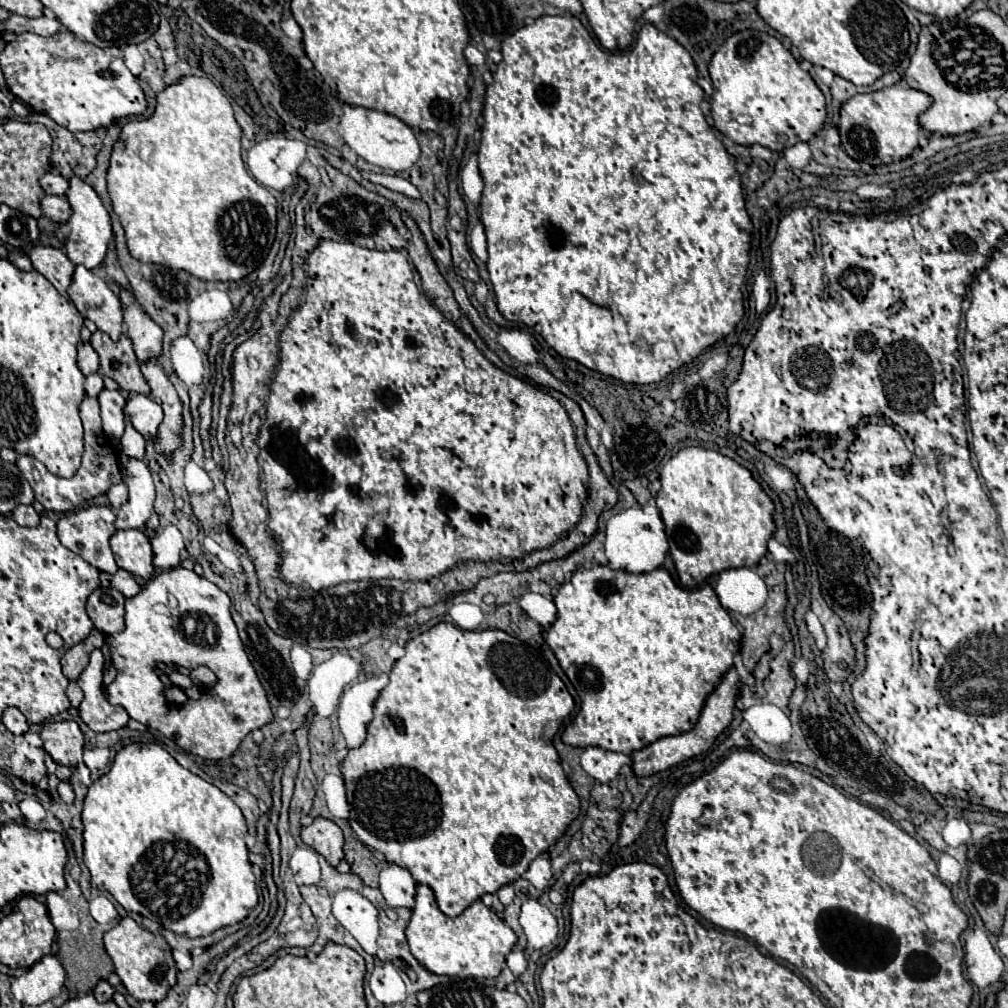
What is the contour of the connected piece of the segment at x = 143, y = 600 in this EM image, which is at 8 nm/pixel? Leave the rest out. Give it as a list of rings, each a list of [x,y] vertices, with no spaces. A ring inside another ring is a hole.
[[[179,566],[155,574],[147,584],[143,584],[141,592],[135,598],[127,598],[125,630],[119,634],[111,634],[107,638],[107,644],[111,644],[111,658],[117,668],[117,678],[107,686],[109,702],[123,706],[133,720],[159,730],[167,738],[173,738],[173,742],[177,742],[177,746],[181,746],[185,752],[215,762],[233,756],[249,732],[273,722],[273,712],[269,708],[267,694],[245,654],[243,642],[237,634],[235,622],[231,620],[229,608],[231,608],[229,596],[223,590],[219,590],[213,582],[205,580],[203,576],[197,576],[193,570]],[[187,620],[195,622],[191,632],[187,632],[185,628]],[[157,662],[169,662],[187,670],[193,670],[197,666],[207,666],[211,672],[215,672],[217,684],[202,692],[197,700],[187,700],[185,706],[173,708],[165,700],[163,682],[153,672],[153,666]]]

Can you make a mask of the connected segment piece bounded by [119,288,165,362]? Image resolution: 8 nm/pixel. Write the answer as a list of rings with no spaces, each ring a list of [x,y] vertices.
[[[121,288],[119,298],[123,302],[123,320],[127,326],[127,336],[133,340],[139,362],[157,360],[163,352],[165,332],[145,314],[131,288]]]

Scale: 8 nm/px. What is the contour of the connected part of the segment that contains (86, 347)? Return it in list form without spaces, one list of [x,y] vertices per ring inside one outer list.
[[[79,342],[77,350],[79,350],[79,368],[81,368],[81,372],[85,376],[97,372],[99,370],[99,358],[97,358],[97,352],[93,350],[93,346],[89,342]]]

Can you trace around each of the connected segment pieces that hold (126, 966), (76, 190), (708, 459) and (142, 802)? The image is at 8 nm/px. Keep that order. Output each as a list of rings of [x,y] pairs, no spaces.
[[[123,918],[113,930],[103,936],[105,950],[115,964],[115,972],[121,978],[127,992],[139,1002],[159,1002],[177,984],[177,968],[171,956],[171,948],[161,934],[151,934],[141,928],[133,918]]]
[[[71,176],[69,180],[71,188],[67,192],[67,200],[73,208],[73,216],[69,220],[69,236],[67,236],[67,242],[65,242],[65,252],[69,256],[69,260],[75,264],[75,266],[85,266],[89,270],[97,270],[103,260],[105,260],[105,254],[107,254],[107,246],[113,238],[113,232],[111,232],[111,220],[109,220],[109,212],[105,210],[103,202],[99,200],[97,192],[85,184],[83,178],[79,176]]]
[[[699,446],[681,448],[661,470],[661,492],[657,494],[657,508],[665,522],[665,532],[669,538],[669,552],[675,562],[679,582],[687,588],[699,586],[711,574],[719,574],[727,568],[757,566],[767,554],[767,542],[775,532],[773,522],[773,500],[753,478],[753,474],[739,462],[723,456],[717,450],[707,450]]]
[[[129,744],[115,754],[111,770],[107,774],[103,774],[99,780],[95,780],[87,792],[85,808],[83,808],[83,826],[85,826],[85,832],[83,832],[85,866],[91,872],[91,884],[99,890],[107,890],[127,912],[137,912],[149,920],[155,920],[163,928],[167,928],[175,934],[197,938],[197,936],[209,936],[223,926],[231,926],[231,924],[241,922],[257,906],[259,896],[257,896],[255,876],[253,876],[251,862],[249,862],[249,850],[243,840],[243,836],[247,834],[247,824],[245,824],[245,818],[243,818],[239,806],[225,792],[221,792],[217,786],[205,782],[203,778],[195,776],[187,768],[179,766],[177,760],[159,744],[149,744],[149,746]]]

